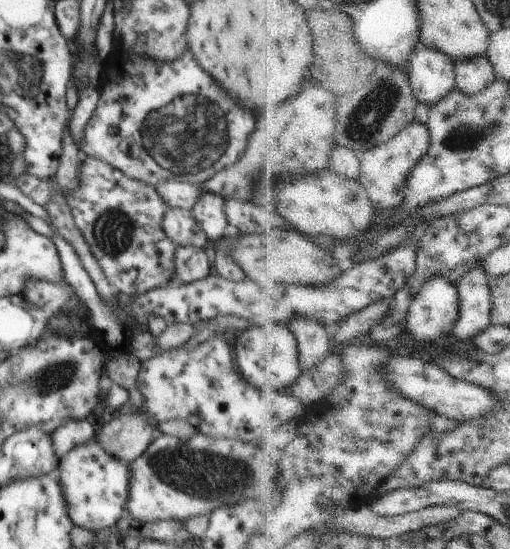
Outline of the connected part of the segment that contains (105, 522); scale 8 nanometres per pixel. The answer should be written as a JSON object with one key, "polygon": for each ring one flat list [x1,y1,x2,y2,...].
{"polygon":[[95,437,61,457,56,473,73,525,97,533,106,527,113,527,119,521,126,509,132,473,128,464,111,456]]}

